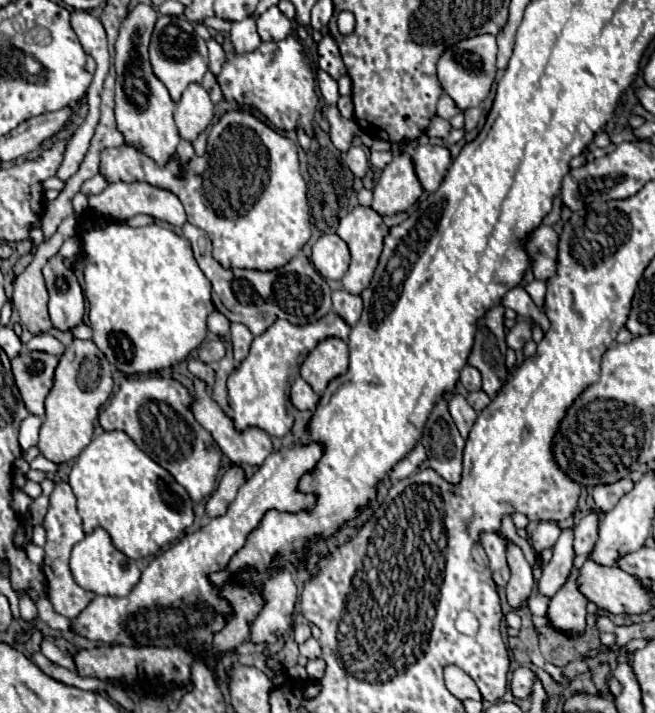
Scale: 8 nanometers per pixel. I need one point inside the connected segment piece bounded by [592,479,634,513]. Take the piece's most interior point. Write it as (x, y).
(606, 496)

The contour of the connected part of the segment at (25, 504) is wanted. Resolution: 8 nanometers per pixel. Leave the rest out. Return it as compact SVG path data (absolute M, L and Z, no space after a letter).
M12 483L12 503L10 503L10 507L12 507L18 515L26 515L30 503L32 503L32 499L30 499L28 495L24 495L20 489L16 489L15 484Z

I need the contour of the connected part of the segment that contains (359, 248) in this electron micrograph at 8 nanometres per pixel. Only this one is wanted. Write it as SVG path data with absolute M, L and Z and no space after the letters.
M356 205L346 217L340 219L340 225L338 225L336 233L346 241L346 245L350 247L350 253L352 253L350 267L348 267L346 275L342 277L342 285L344 285L346 291L358 295L360 291L364 291L364 289L370 285L388 231L390 231L390 227L384 223L384 219L382 219L376 211L372 211L372 207Z

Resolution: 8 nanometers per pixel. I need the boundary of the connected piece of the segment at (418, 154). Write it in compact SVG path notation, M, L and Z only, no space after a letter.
M418 145L412 151L412 161L414 161L414 171L422 183L422 189L428 193L434 193L450 165L450 151L440 145Z

